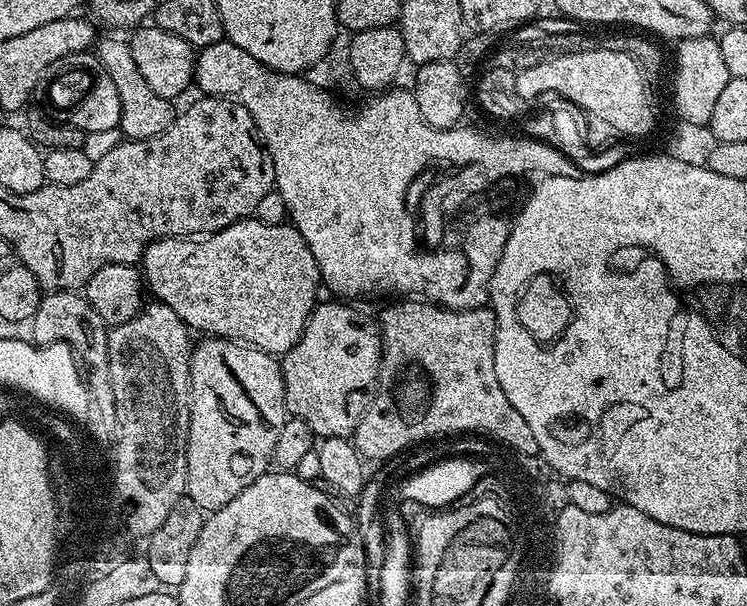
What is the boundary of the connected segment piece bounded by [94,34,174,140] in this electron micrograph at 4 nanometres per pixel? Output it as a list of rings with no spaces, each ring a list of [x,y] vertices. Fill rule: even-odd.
[[[116,34],[104,35],[97,39],[94,45],[94,55],[99,67],[104,68],[106,74],[110,74],[110,79],[113,80],[114,87],[118,90],[118,99],[122,102],[120,131],[129,140],[145,140],[162,134],[162,130],[166,130],[172,125],[173,101],[162,98],[158,94],[154,94],[154,90],[150,90],[146,78],[142,78],[142,73],[138,71],[138,66],[134,66],[132,50],[127,39],[119,40],[116,37],[119,35]]]

